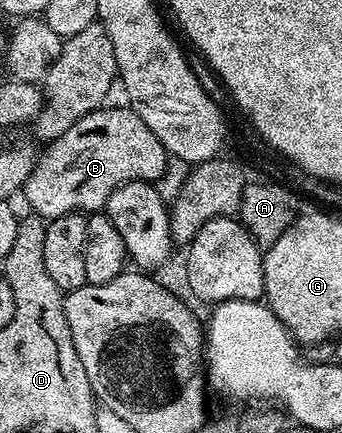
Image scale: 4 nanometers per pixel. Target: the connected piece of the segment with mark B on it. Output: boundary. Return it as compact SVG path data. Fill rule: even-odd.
M109 105L107 108L91 110L82 116L62 136L52 139L39 151L36 165L33 166L30 176L24 182L22 198L28 201L33 215L45 220L58 216L66 216L73 212L100 212L107 207L110 192L114 192L127 182L151 182L163 177L168 169L169 153L164 145L146 128L144 121L127 105Z

